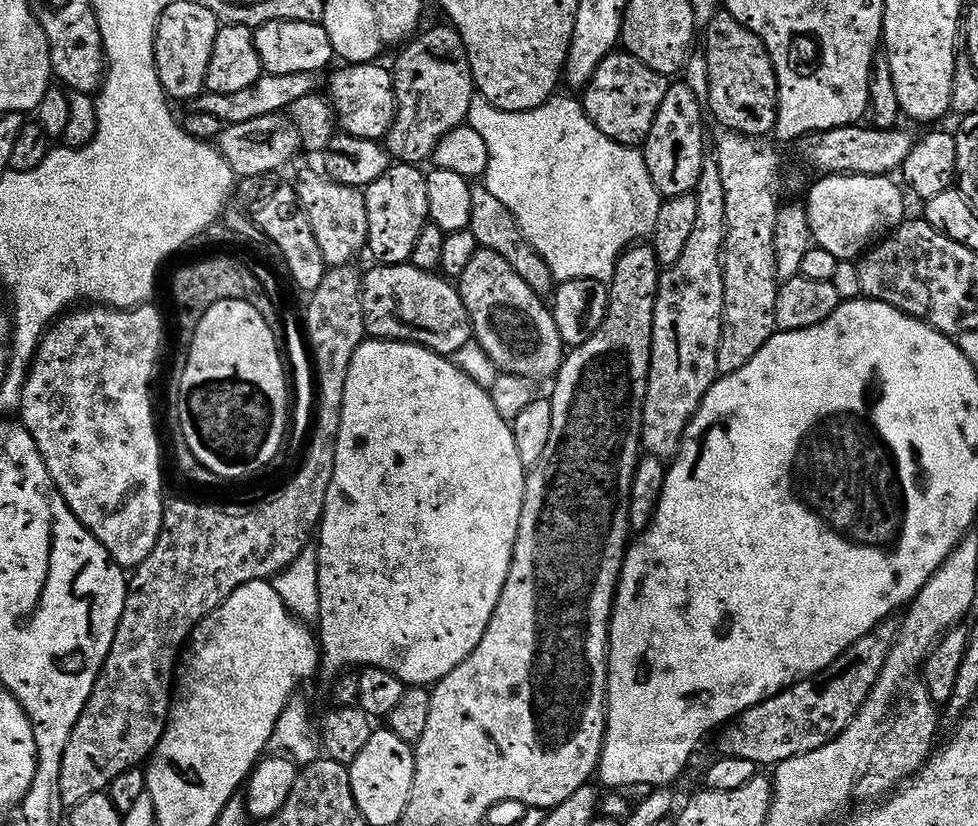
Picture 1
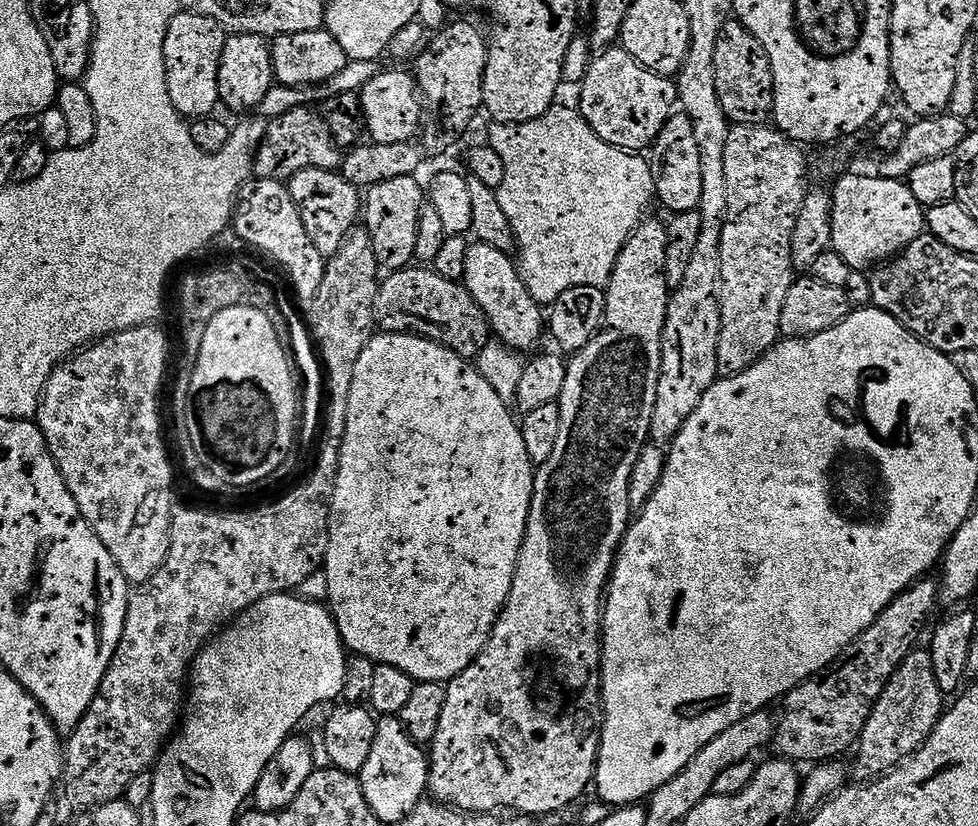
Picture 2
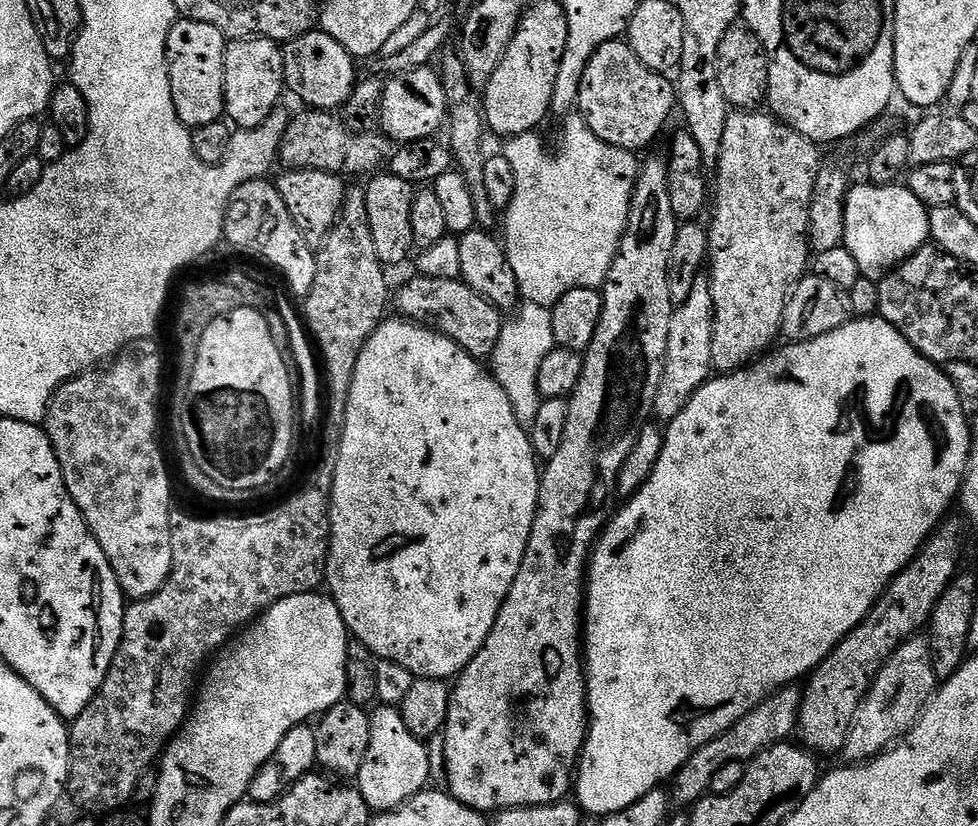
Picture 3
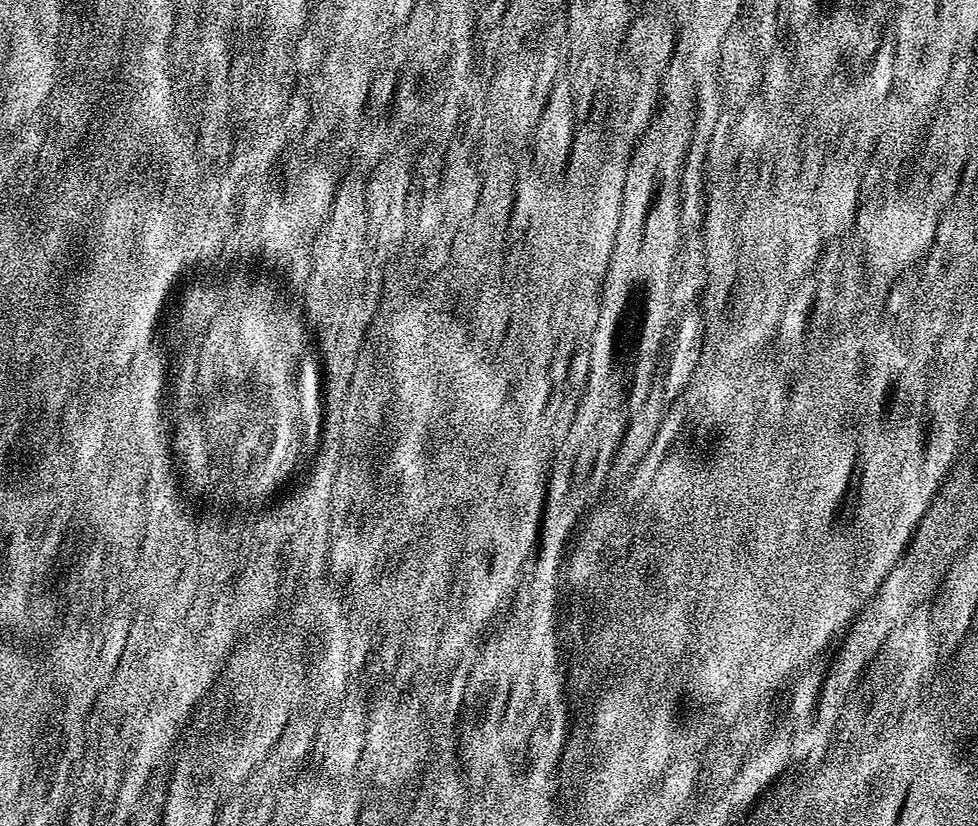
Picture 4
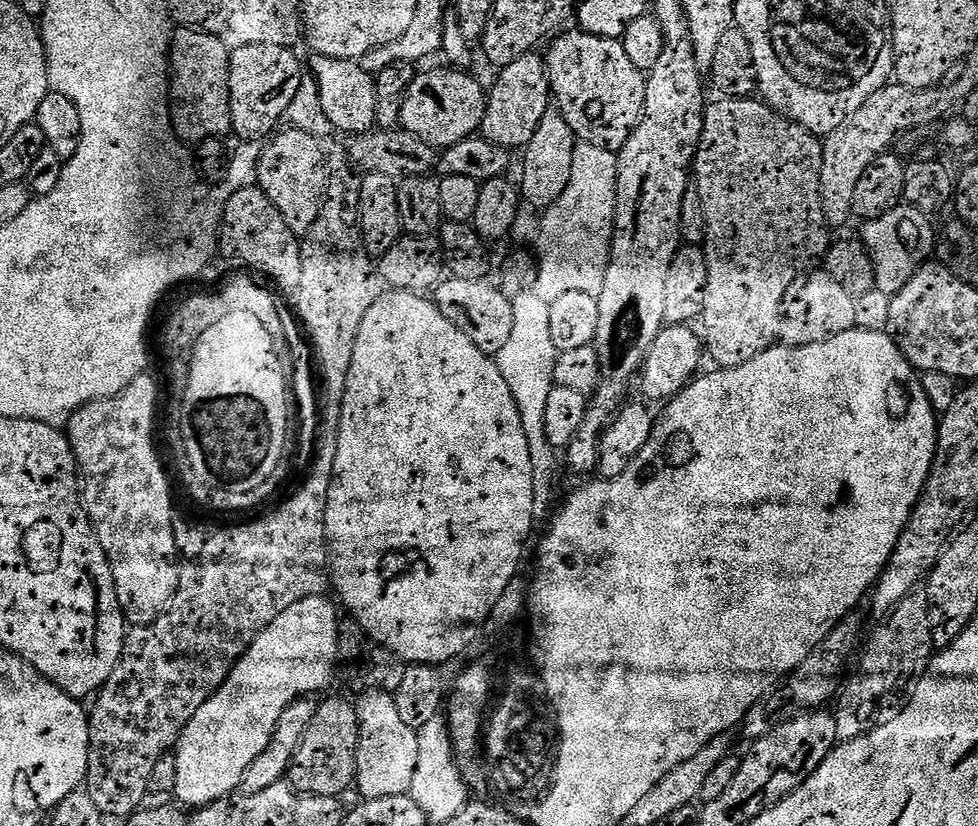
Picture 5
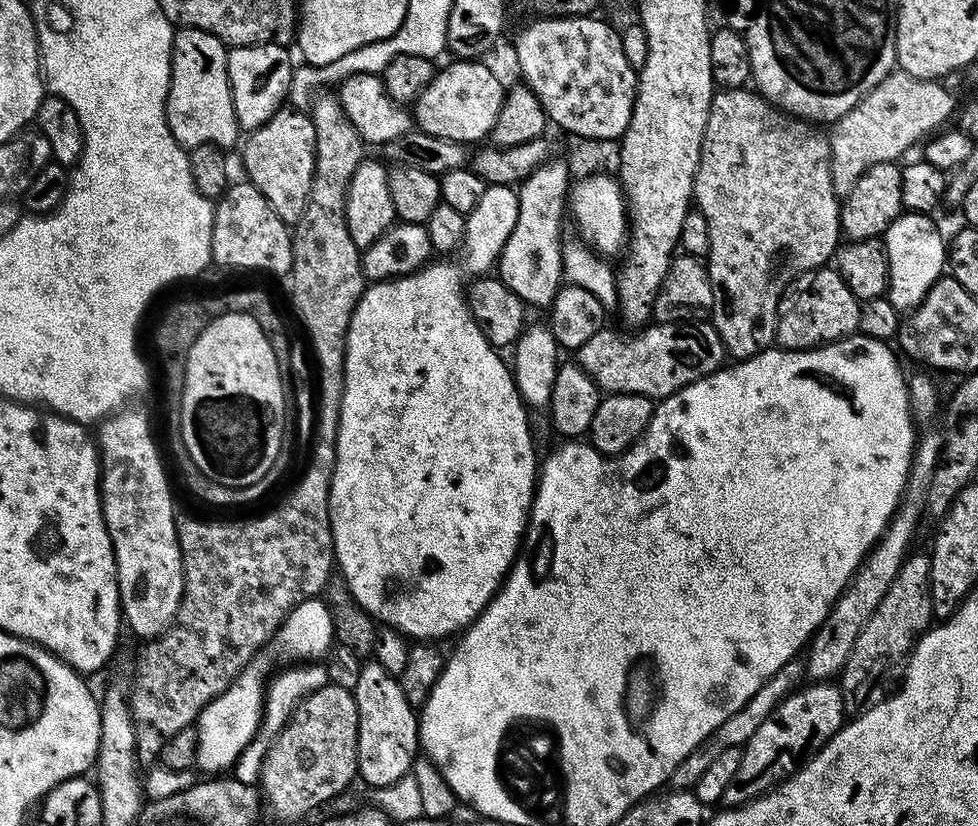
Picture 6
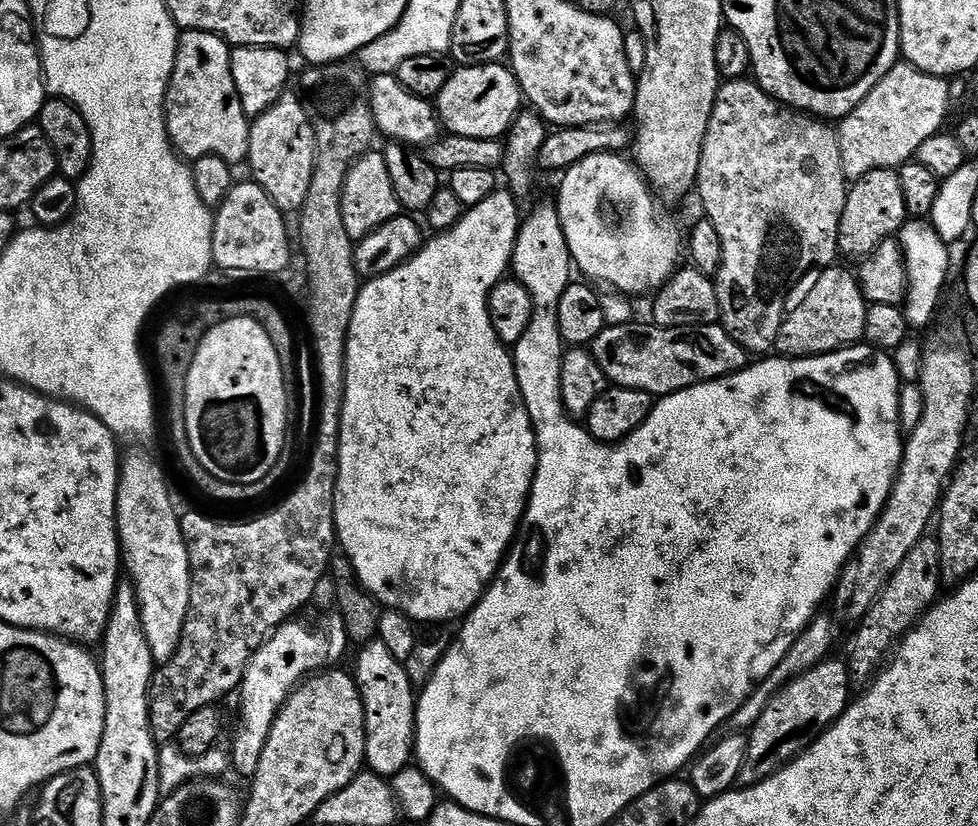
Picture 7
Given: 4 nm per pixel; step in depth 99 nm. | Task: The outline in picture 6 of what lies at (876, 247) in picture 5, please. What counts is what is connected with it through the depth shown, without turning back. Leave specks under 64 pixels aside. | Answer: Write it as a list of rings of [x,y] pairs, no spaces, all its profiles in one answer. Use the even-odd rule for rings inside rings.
[[[902,214],[897,218],[882,239],[890,262],[890,282],[886,299],[901,314],[916,311],[930,290],[945,275],[950,264],[950,248],[944,244],[944,236],[936,229],[933,217],[928,214]]]

